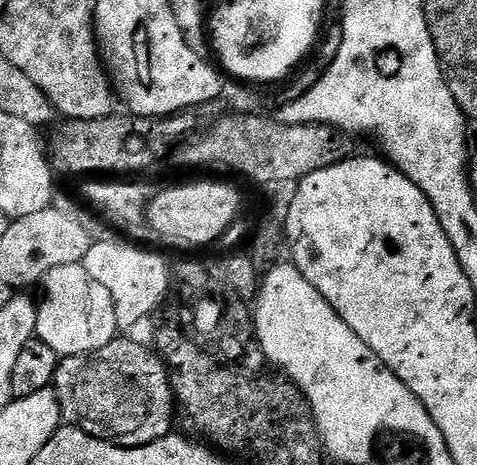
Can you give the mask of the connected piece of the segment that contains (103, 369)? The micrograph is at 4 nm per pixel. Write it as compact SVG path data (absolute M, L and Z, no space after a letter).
M116 338L109 342L109 346L101 346L101 350L93 350L84 356L62 357L53 387L64 413L68 417L76 416L79 419L76 421L86 425L89 434L126 448L145 446L172 435L174 428L171 427L175 424L177 413L175 389L171 387L171 378L162 360L148 345L147 348L135 340Z

